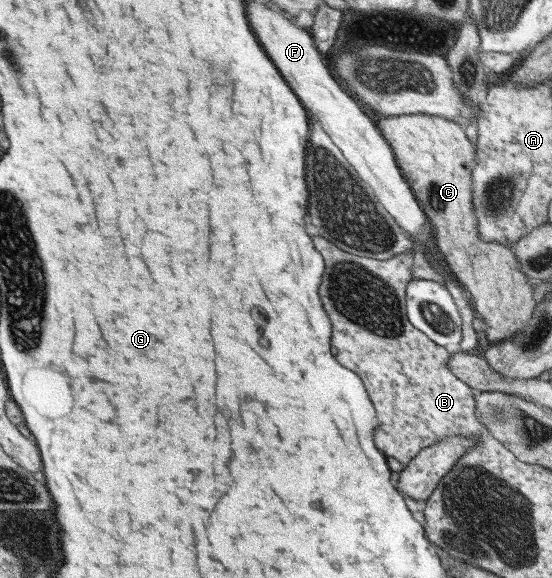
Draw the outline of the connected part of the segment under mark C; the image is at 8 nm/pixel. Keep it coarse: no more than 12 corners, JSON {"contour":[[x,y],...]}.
{"contour":[[410,113],[383,137],[488,342],[534,314],[510,247],[484,242],[460,125]]}

